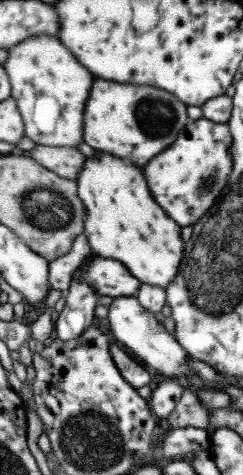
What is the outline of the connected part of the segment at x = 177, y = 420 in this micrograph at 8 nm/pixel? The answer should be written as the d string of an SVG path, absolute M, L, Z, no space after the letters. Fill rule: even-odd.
M185 388L175 410L167 416L169 430L175 430L175 428L203 428L203 430L207 430L209 410L201 408L197 400L199 398Z

